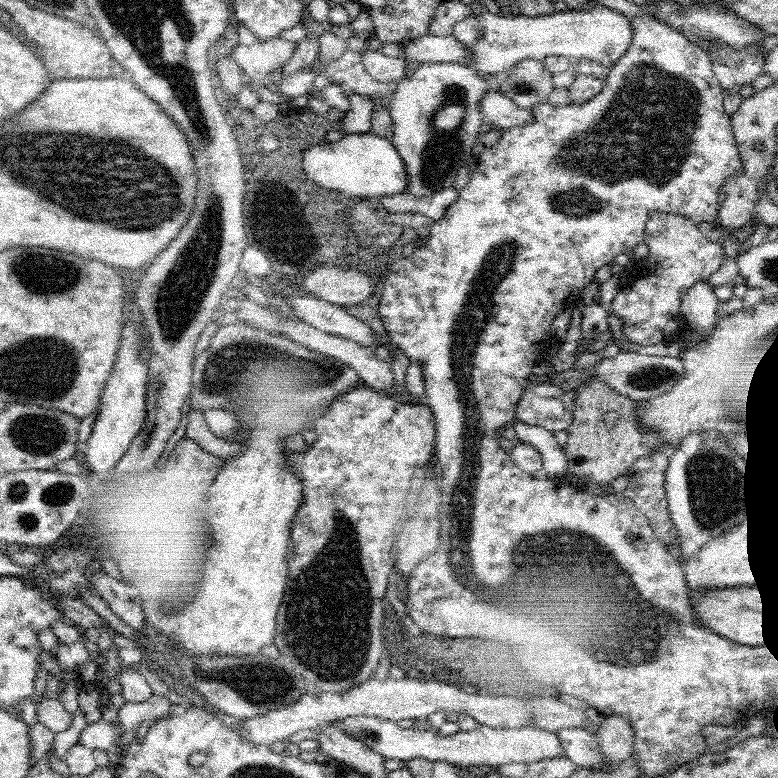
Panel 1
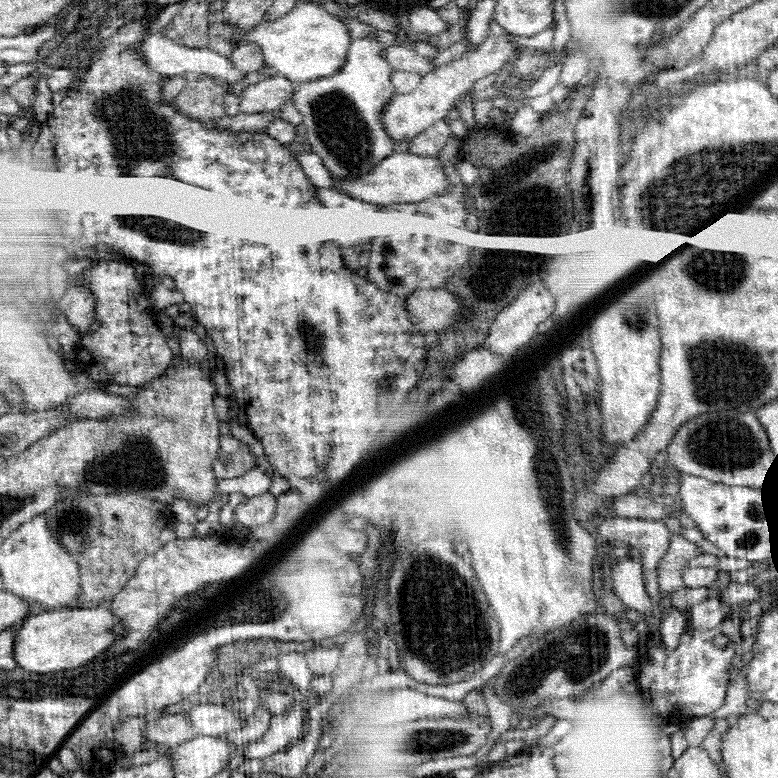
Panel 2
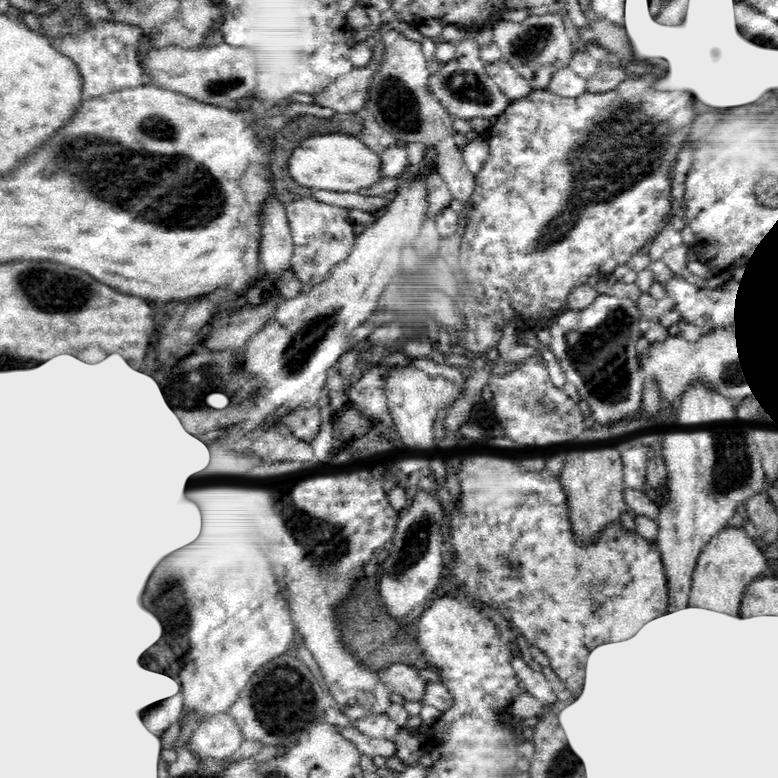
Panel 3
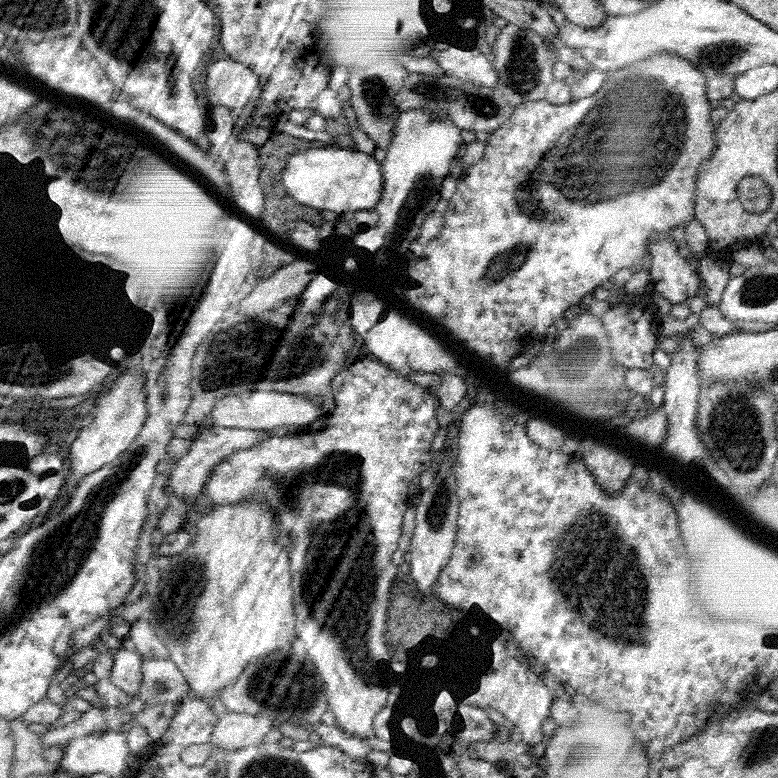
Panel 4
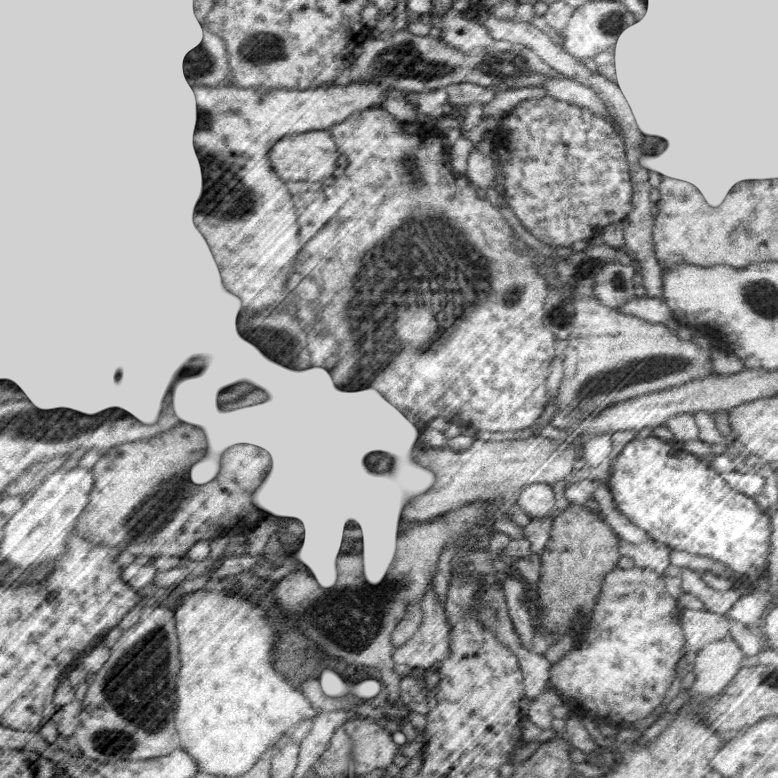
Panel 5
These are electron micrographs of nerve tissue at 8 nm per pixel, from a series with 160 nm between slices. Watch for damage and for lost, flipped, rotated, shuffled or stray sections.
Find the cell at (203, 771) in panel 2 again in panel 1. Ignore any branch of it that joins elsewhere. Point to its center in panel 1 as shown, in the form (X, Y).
(484, 745)

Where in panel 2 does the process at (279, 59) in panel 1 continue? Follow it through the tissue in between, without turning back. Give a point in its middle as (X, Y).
(407, 114)

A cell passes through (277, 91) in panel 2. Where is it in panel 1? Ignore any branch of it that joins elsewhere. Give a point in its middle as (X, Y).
(529, 84)

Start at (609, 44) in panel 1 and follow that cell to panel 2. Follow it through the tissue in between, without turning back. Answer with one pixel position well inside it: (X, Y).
(310, 43)

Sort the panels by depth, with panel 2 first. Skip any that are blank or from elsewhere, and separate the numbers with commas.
2, 1, 4, 3, 5

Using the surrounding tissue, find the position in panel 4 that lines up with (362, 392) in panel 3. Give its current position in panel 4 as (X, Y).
(374, 354)

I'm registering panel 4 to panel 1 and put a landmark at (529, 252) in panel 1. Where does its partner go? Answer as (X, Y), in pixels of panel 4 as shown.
(516, 274)

